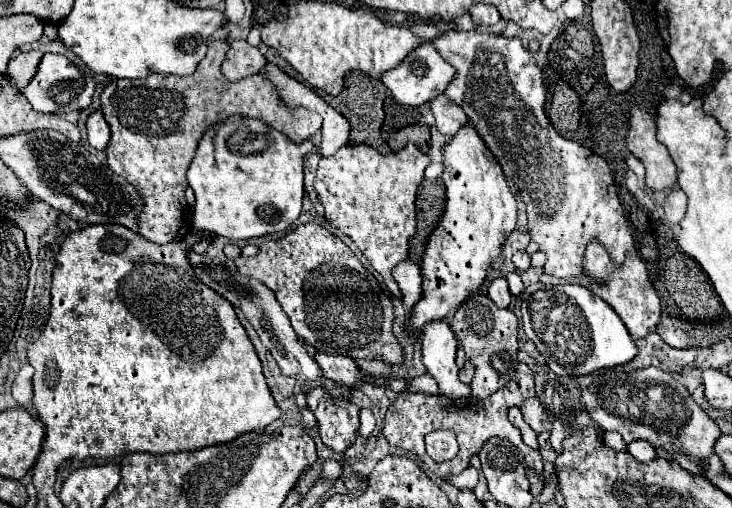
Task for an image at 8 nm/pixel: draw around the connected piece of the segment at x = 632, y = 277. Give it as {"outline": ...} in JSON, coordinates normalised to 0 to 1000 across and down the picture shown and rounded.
{"outline":[[[807,472],[799,492],[799,512],[796,512],[796,543],[783,547],[783,555],[791,555],[802,563],[807,575],[813,575],[818,587],[824,587],[851,630],[857,642],[859,657],[870,665],[881,665],[889,646],[898,642],[900,622],[903,622],[903,591],[887,551],[884,528],[870,496],[857,496],[851,520],[840,520],[829,492],[824,488],[821,476]]]}

